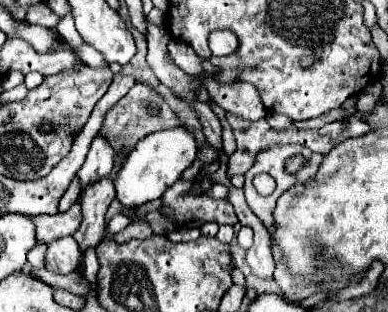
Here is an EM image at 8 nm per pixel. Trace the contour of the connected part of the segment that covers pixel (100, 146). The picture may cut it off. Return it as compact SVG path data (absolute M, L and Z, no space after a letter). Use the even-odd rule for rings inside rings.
M96 134L96 138L92 140L90 152L86 156L84 166L78 170L80 176L80 186L86 186L90 182L96 182L102 176L108 176L114 164L114 148L110 146L110 142L102 136Z

